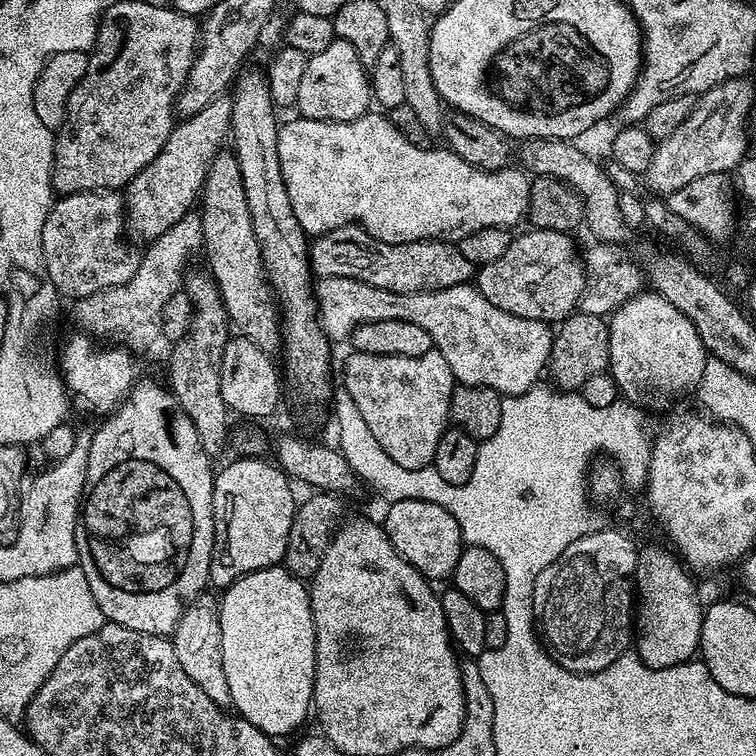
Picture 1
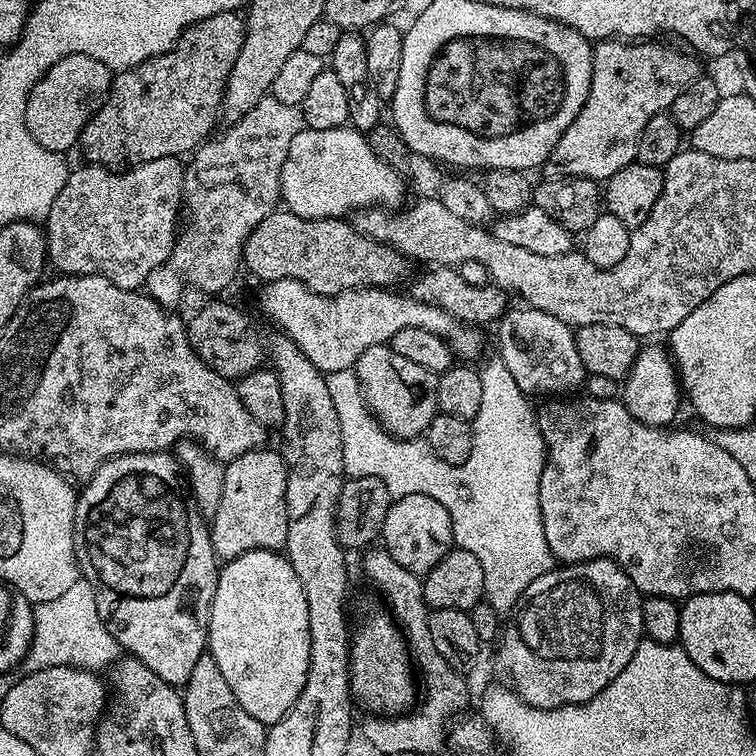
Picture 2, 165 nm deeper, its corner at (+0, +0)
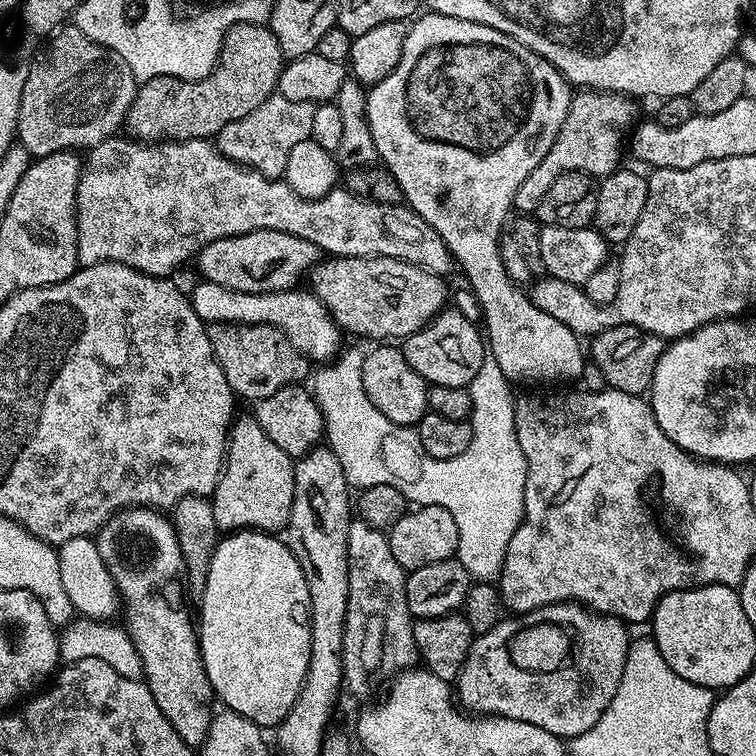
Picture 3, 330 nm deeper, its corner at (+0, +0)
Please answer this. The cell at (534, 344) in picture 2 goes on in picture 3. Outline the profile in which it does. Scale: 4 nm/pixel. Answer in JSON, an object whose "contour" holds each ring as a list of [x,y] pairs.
{"contour":[[[431,10],[425,11],[423,14],[417,15],[411,21],[406,34],[406,46],[402,46],[402,58],[398,62],[398,66],[394,66],[390,75],[382,78],[382,82],[371,85],[366,92],[368,98],[366,118],[370,124],[370,134],[374,134],[374,146],[378,146],[379,163],[397,180],[397,184],[401,188],[403,203],[417,212],[426,222],[430,222],[430,226],[434,226],[434,230],[438,230],[438,238],[442,238],[442,242],[446,242],[453,261],[458,268],[464,271],[464,276],[468,279],[467,287],[477,296],[480,303],[487,351],[490,353],[491,360],[498,362],[498,370],[502,370],[504,377],[516,386],[519,384],[552,386],[555,385],[552,384],[555,380],[579,381],[586,363],[585,349],[584,352],[580,349],[581,337],[571,332],[566,326],[562,326],[562,322],[558,322],[558,318],[546,314],[546,310],[534,306],[531,295],[521,285],[511,280],[510,274],[503,266],[500,253],[502,239],[500,231],[503,228],[505,231],[506,221],[509,219],[508,212],[513,211],[514,194],[518,194],[518,186],[522,186],[522,182],[526,182],[530,170],[534,170],[534,166],[538,166],[538,162],[542,162],[542,158],[546,158],[550,146],[554,146],[554,138],[558,138],[558,130],[562,130],[562,122],[566,122],[566,114],[572,105],[573,89],[564,79],[563,74],[550,62],[546,62],[546,58],[542,58],[538,54],[534,54],[534,50],[522,46],[522,42],[510,38],[510,34],[502,34],[502,30],[494,30],[490,26],[482,26],[478,22],[466,22],[462,18],[450,18],[446,14],[438,14]]]}

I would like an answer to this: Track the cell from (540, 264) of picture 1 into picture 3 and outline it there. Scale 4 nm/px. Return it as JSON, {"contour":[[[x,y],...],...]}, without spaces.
{"contour":[[[334,256],[331,258],[324,258],[312,269],[310,273],[310,281],[311,280],[312,284],[310,284],[310,290],[318,299],[320,299],[322,306],[326,306],[326,310],[334,318],[334,322],[337,326],[345,333],[353,332],[356,336],[369,336],[369,338],[372,339],[372,342],[396,342],[405,336],[414,334],[419,328],[429,324],[436,315],[444,311],[450,300],[450,288],[447,288],[447,286],[444,285],[445,281],[441,279],[441,277],[430,274],[426,270],[422,270],[410,262],[402,262],[401,260],[386,258],[385,256]]]}

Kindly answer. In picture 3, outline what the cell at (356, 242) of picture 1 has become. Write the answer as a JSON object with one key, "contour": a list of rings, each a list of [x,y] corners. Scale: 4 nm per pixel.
{"contour":[[[254,230],[210,242],[196,253],[194,265],[201,272],[199,275],[212,284],[262,294],[293,291],[299,285],[296,283],[303,276],[305,279],[321,259],[320,248],[314,242],[306,242],[306,238],[282,234],[282,230]]]}

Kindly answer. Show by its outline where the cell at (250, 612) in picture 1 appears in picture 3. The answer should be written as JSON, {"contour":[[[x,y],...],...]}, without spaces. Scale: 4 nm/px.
{"contour":[[[237,530],[225,535],[216,541],[204,594],[199,597],[198,604],[200,659],[204,662],[215,699],[219,703],[221,700],[227,711],[259,724],[261,729],[275,729],[286,714],[290,714],[304,685],[310,662],[310,590],[306,586],[306,574],[302,574],[302,566],[298,566],[298,558],[294,558],[279,535],[270,532]]]}

